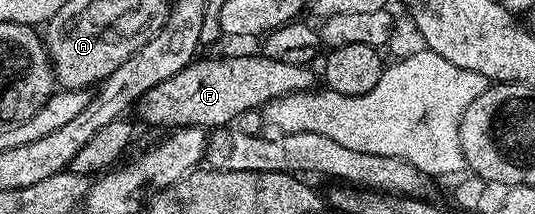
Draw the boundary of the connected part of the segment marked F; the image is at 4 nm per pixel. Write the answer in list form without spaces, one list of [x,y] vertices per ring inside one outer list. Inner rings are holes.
[[[255,54],[255,56],[222,56],[219,60],[195,59],[180,74],[152,86],[136,103],[138,116],[142,120],[151,120],[154,124],[185,125],[187,128],[204,128],[213,130],[237,121],[241,112],[261,109],[269,100],[285,96],[287,92],[301,91],[307,84],[306,77],[311,69],[306,66],[288,66],[272,58]]]

